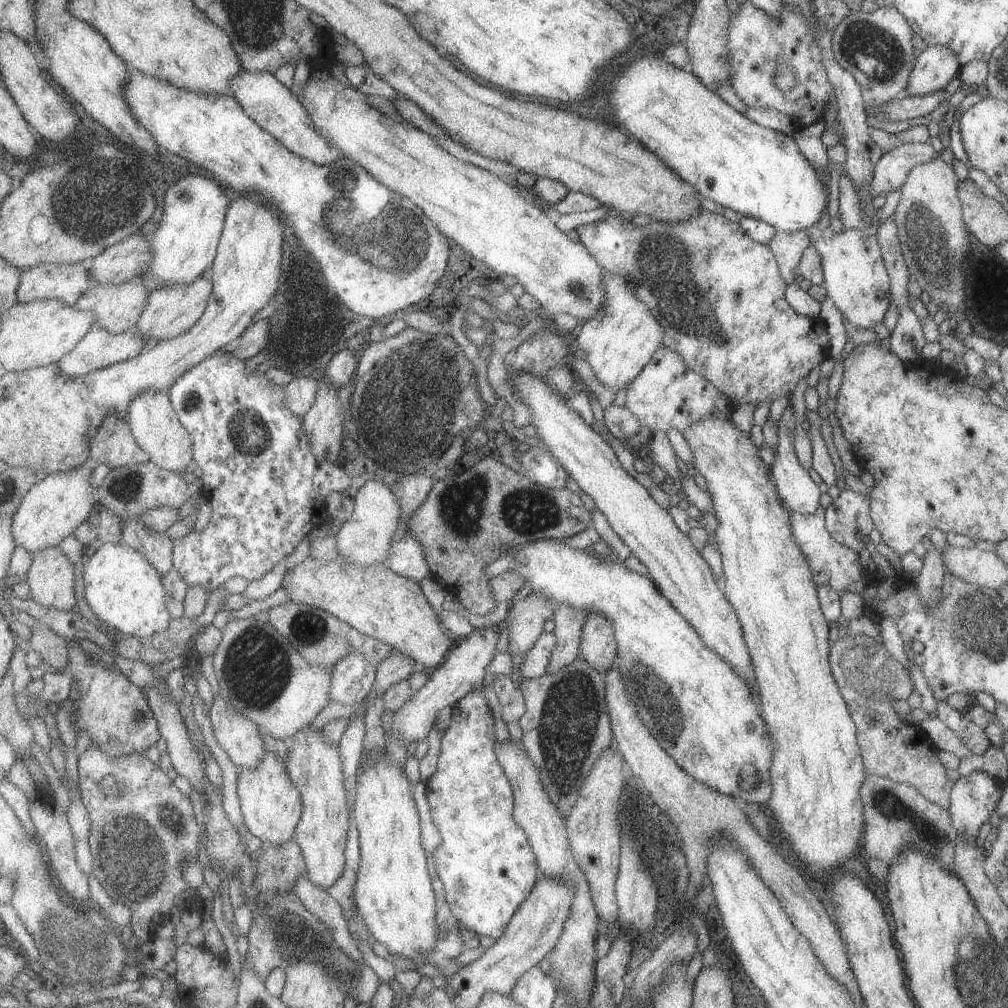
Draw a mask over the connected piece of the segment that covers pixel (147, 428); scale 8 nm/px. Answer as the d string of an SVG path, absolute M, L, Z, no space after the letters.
M145 391L132 400L128 421L133 434L145 452L150 454L150 460L161 468L178 473L188 470L188 465L194 462L194 442L192 433L185 428L180 416L173 408L170 393L163 391Z

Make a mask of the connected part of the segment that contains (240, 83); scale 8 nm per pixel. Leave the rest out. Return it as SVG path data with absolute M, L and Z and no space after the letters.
M244 70L232 80L234 97L241 103L253 120L267 132L273 133L291 152L313 161L316 165L333 164L342 156L342 150L333 147L313 124L311 114L285 84L281 84L275 74L269 71L251 72Z

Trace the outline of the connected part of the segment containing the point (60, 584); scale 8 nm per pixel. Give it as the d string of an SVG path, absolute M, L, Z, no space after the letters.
M59 545L33 554L27 583L37 603L70 611L75 598L75 566Z

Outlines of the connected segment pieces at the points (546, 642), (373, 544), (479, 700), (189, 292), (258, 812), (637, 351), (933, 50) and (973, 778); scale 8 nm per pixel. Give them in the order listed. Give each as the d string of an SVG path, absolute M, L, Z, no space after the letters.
M541 631L535 644L520 659L522 663L518 667L521 676L532 679L545 673L555 643L552 632Z
M370 480L361 487L361 490L356 494L355 500L356 507L354 508L352 517L341 526L336 536L341 557L345 556L347 560L351 560L351 563L360 567L367 567L375 563L386 564L390 558L397 529L401 528L403 511L398 494L390 483L385 483L381 480Z
M481 684L481 689L475 689L472 690L467 696L464 696L460 701L458 701L454 706L453 706L453 715L451 717L451 722L450 725L448 726L448 729L446 729L444 733L444 737L442 738L442 747L441 747L441 754L440 754L440 759L439 759L439 764L438 764L438 769L437 772L433 775L433 778L428 782L428 801L430 804L430 809L432 812L432 817L433 820L435 821L435 824L439 827L439 830L441 831L442 834L442 843L441 846L439 847L439 850L434 855L436 858L436 867L439 873L439 876L441 877L441 880L443 881L443 884L445 884L446 888L446 893L447 893L447 900L449 901L450 904L450 910L452 914L463 924L465 927L469 928L475 934L480 936L482 942L482 936L489 936L493 941L496 941L497 939L500 938L501 935L504 934L504 928L508 926L509 922L511 922L512 916L515 914L517 911L517 908L519 908L520 904L524 902L524 900L529 896L531 890L533 887L536 886L538 878L540 877L539 875L539 870L537 866L537 859L535 853L532 851L531 845L528 843L528 837L525 836L524 829L520 827L515 821L515 793L512 791L512 785L511 782L508 780L508 777L505 776L505 771L503 769L503 766L499 763L496 757L496 751L495 751L495 744L497 742L497 720L493 719L493 705L495 704L495 700L492 697L492 694L490 692L489 685L482 685Z
M209 273L201 275L191 284L177 283L153 289L145 312L138 322L137 332L141 333L146 339L157 338L158 341L171 340L189 332L201 316L205 314L213 291L214 282Z
M267 751L263 763L254 769L239 771L238 793L242 811L249 830L263 843L281 846L296 836L297 827L302 819L304 800L288 771L287 758Z
M600 267L604 303L588 321L578 325L574 332L573 346L585 354L585 361L591 367L601 384L613 392L633 380L650 356L662 344L664 328L654 319L649 309L634 297L625 279Z
M926 45L915 57L905 92L909 97L941 92L951 79L957 78L960 68L952 50L939 45Z
M984 772L959 775L950 790L948 808L955 830L974 839L985 831L989 813L997 806L1002 789L1001 780L989 778Z

